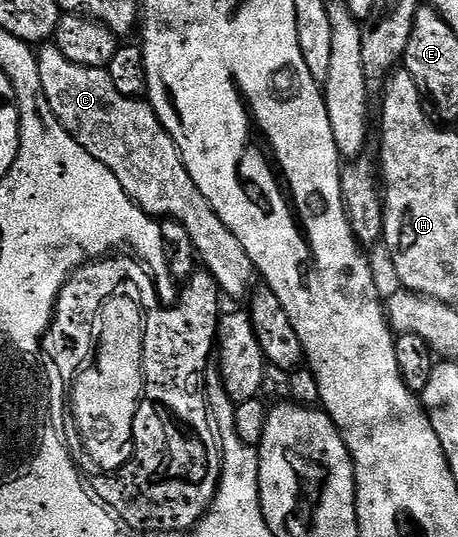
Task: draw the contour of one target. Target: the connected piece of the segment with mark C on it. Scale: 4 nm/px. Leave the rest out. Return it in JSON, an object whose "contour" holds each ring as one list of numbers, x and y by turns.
{"contour":[[53,43,43,44,37,54,40,83,44,83,48,107,52,107,56,119,70,132,72,139,120,179,120,187,124,187,144,212,155,219,184,223,184,231,188,231,188,239,192,239,201,268,214,276,223,294,238,301,249,298,256,285,256,270,252,259,248,259,248,251,240,247,240,239,224,227,220,215,216,215,208,199,200,195,200,187,192,183,192,175,188,175,188,167,184,167,176,143,168,131,164,131,149,100,120,95,120,91,112,87,112,79,105,69,80,67,64,59]]}

